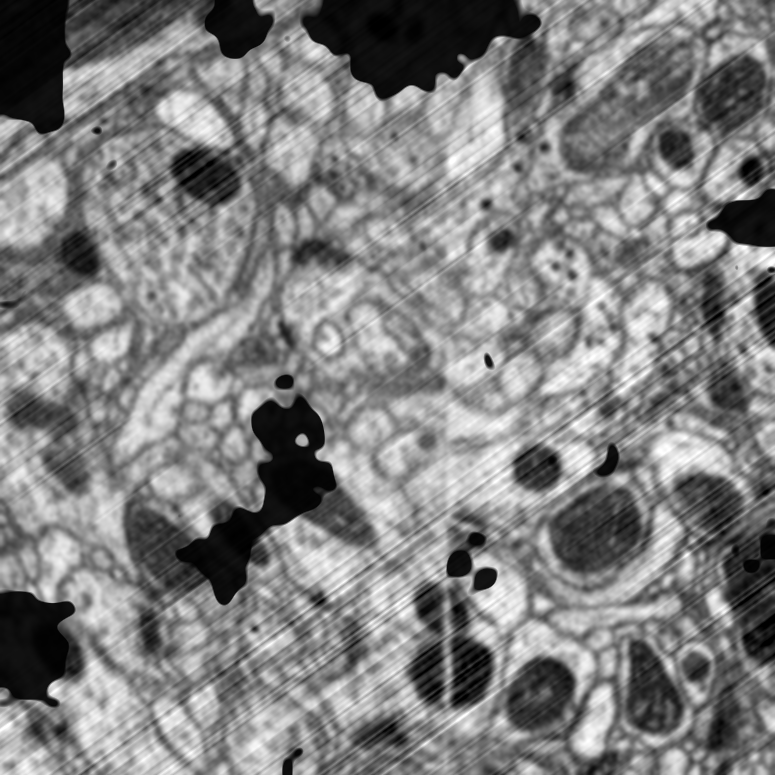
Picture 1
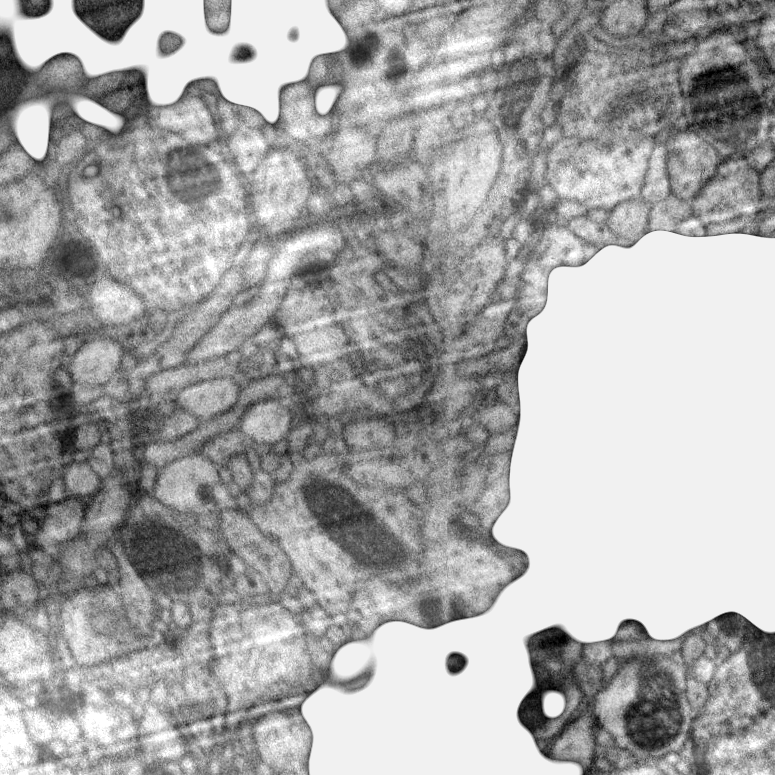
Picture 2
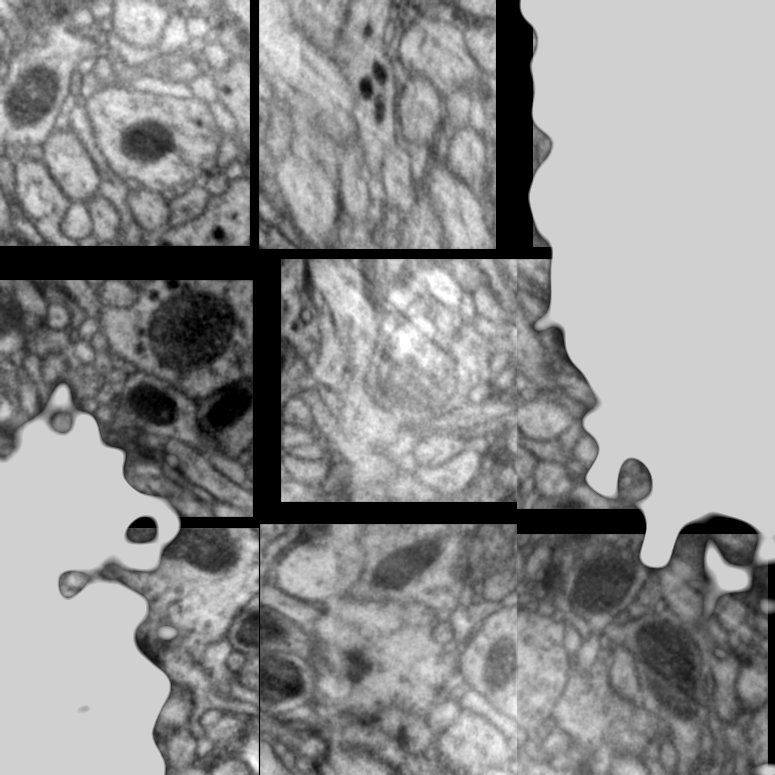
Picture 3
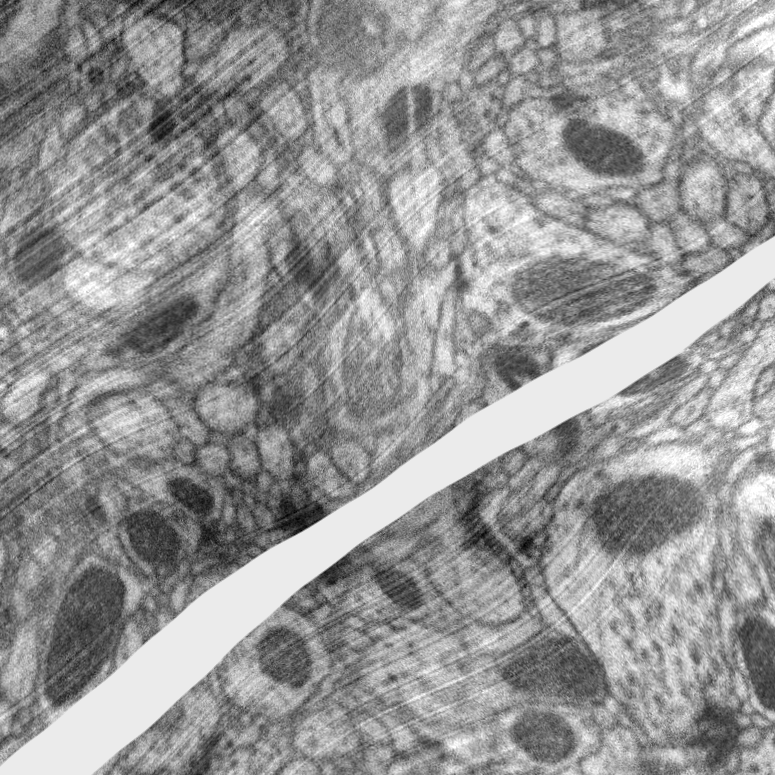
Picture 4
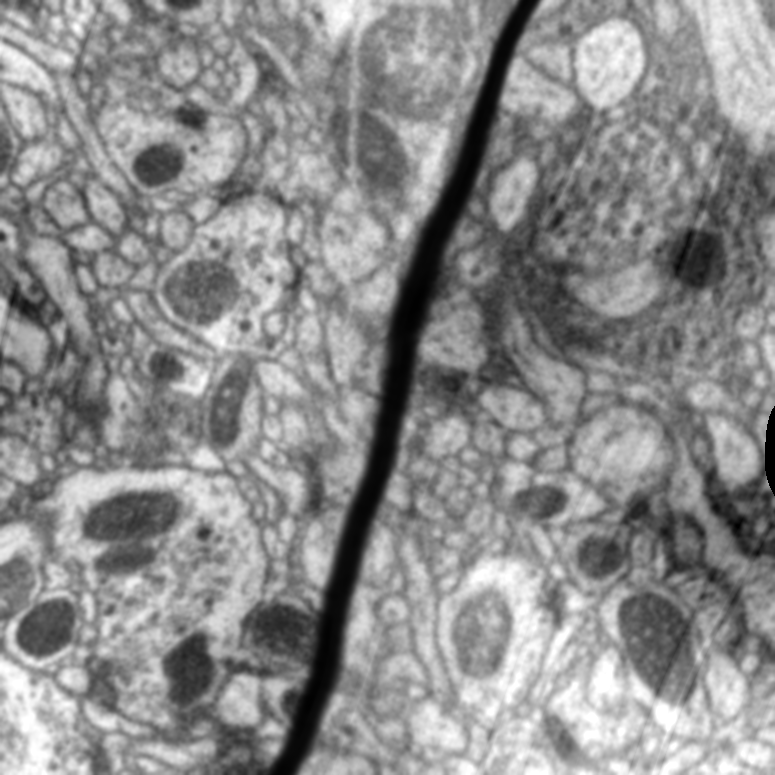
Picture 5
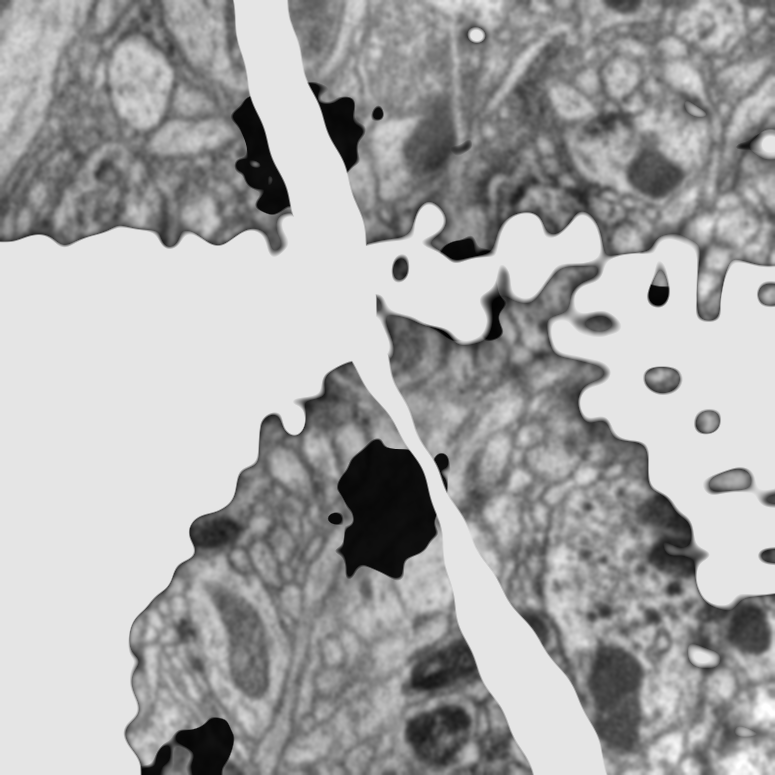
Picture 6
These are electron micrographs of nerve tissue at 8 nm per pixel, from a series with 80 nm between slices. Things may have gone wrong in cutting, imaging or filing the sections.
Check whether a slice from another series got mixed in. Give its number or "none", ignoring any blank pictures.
none

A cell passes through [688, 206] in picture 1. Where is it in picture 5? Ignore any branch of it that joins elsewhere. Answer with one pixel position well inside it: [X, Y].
[130, 247]

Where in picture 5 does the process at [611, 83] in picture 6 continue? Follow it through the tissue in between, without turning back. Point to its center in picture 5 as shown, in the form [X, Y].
[177, 65]

